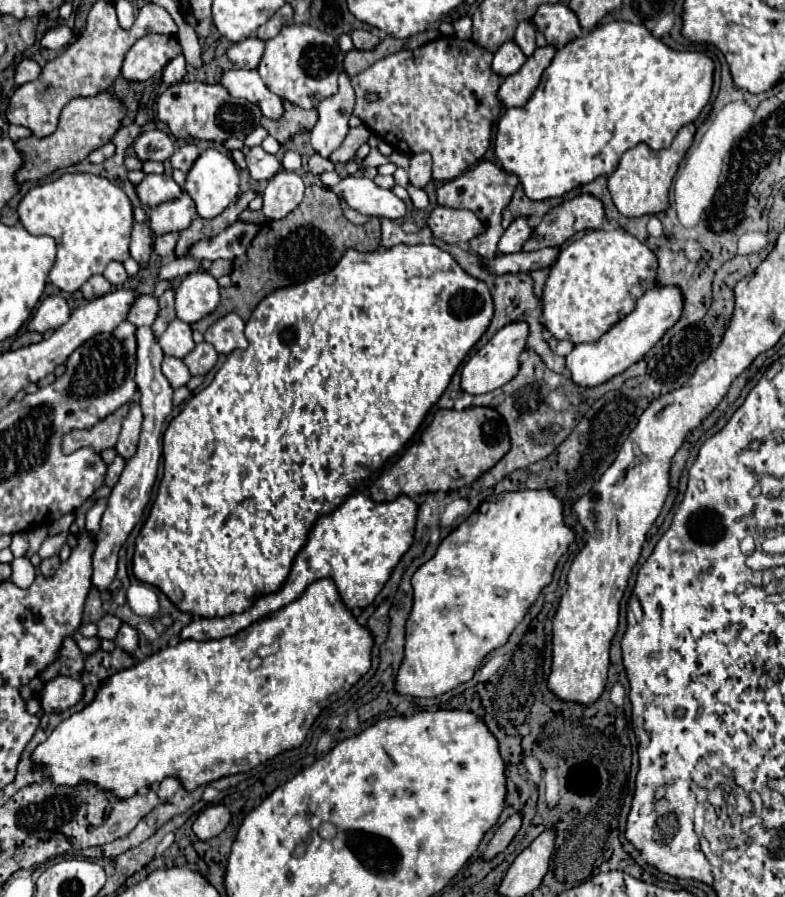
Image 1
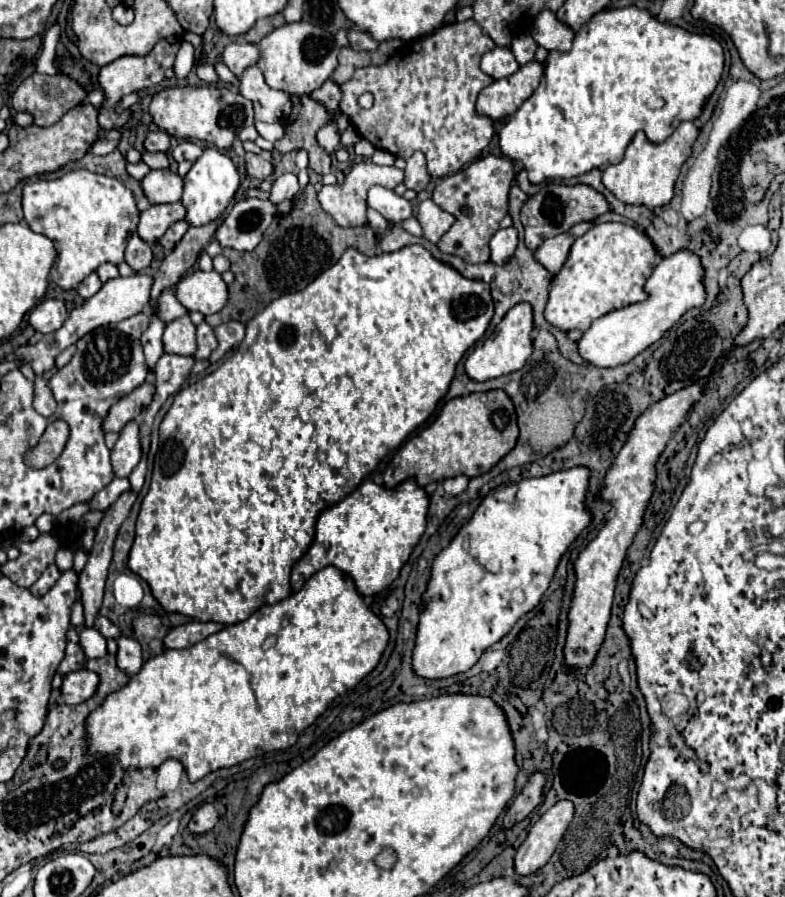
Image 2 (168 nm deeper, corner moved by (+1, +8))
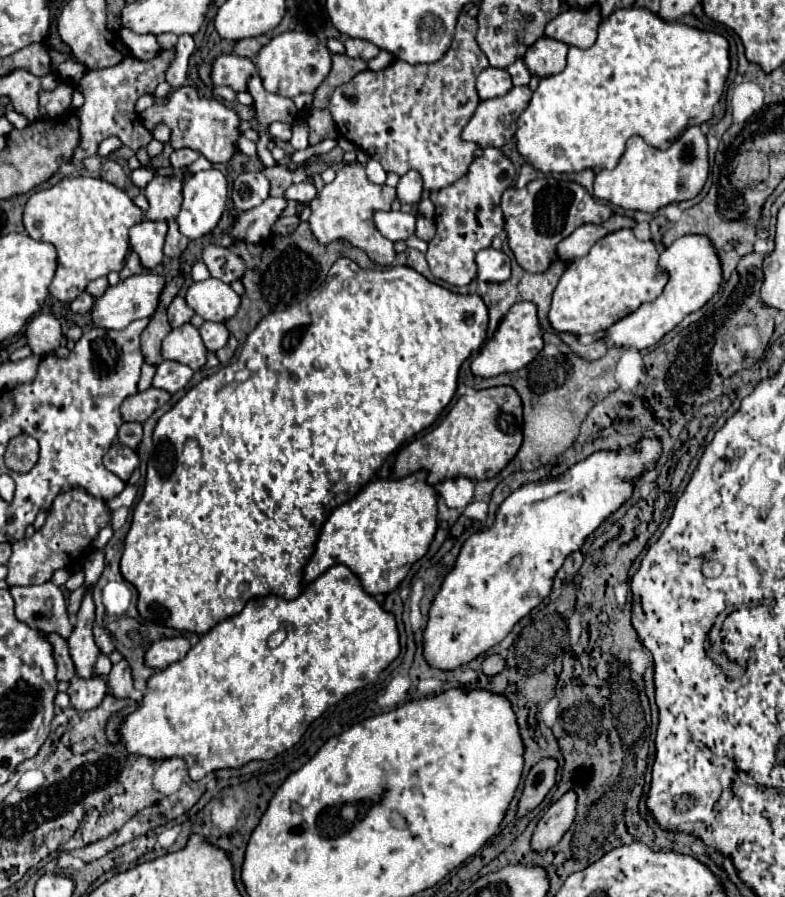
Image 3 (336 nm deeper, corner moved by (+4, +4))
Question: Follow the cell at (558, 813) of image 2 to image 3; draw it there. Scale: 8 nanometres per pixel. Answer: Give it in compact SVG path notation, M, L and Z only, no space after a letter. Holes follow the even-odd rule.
M571 789L545 811L533 833L531 847L535 851L547 851L549 847L557 845L575 819L575 807L577 807L577 797L575 791Z

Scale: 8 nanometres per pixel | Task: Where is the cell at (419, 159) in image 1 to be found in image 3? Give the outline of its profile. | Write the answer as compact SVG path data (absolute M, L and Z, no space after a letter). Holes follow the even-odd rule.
M409 171L399 179L397 199L401 203L415 205L415 203L419 203L421 193L423 193L423 181L421 181L421 175L417 171Z

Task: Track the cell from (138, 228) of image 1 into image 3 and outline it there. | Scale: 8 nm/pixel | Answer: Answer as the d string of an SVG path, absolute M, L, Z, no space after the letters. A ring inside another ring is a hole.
M131 251L129 255L127 255L127 261L125 261L125 267L119 271L119 279L121 281L125 281L127 277L131 277L131 275L139 275L139 273L143 273L145 269L141 267L141 261L139 261L139 257Z

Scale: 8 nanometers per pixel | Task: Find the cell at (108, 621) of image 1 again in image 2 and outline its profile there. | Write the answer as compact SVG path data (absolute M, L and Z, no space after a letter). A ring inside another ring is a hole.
M98 617L94 621L94 627L104 635L104 637L112 637L112 639L118 639L120 637L120 629L106 617Z

